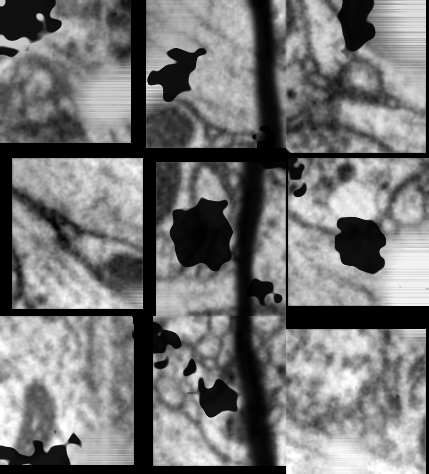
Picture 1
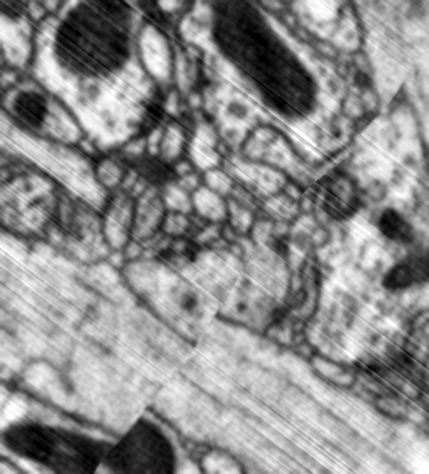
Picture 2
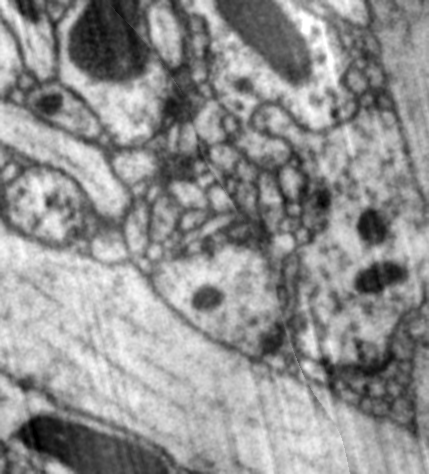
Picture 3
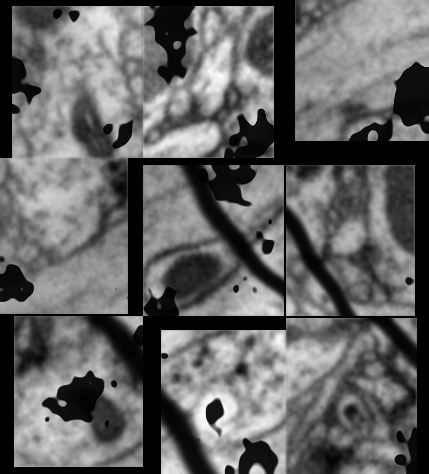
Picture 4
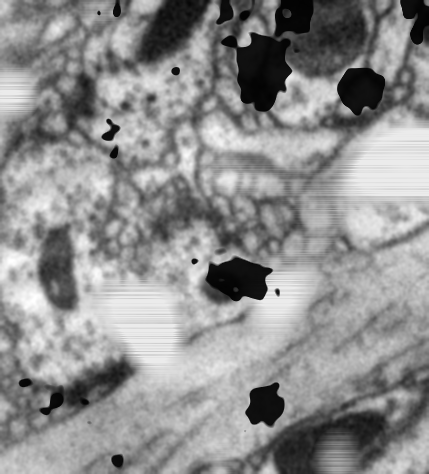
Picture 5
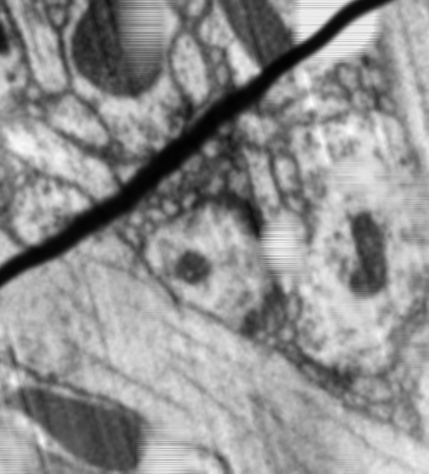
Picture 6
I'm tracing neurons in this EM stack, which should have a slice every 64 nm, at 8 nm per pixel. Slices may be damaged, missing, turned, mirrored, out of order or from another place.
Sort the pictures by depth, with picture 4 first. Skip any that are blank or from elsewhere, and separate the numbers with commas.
4, 1, 5, 6, 3, 2

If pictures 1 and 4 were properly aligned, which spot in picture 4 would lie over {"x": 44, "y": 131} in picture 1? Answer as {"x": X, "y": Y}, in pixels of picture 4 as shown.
{"x": 343, "y": 453}

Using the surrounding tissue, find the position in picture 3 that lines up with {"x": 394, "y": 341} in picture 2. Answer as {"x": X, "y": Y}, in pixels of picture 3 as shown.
{"x": 375, "y": 343}

